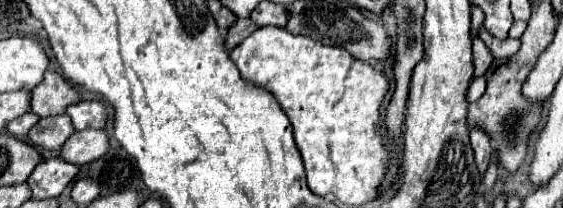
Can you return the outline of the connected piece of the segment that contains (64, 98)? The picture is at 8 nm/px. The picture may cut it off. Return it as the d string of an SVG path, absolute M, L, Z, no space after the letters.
M47 70L43 82L31 92L31 112L37 116L57 116L65 114L69 104L79 102L79 92L61 74Z

